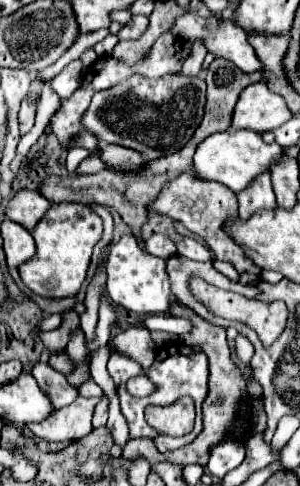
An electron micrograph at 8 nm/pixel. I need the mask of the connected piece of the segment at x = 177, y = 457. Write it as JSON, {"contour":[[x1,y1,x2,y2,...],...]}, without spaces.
{"contour":[[182,307,182,311,178,311,176,317,188,317,192,319,194,323,194,329,186,335,182,335,180,339,186,343,186,345,198,345,206,355,208,355,208,361,210,361,210,391,208,391,208,397,204,401,204,423,208,423,208,429,204,429,190,445,186,447,180,447,176,451,170,451,170,453,160,453,158,451,158,457,156,457,156,463,162,463,162,461,168,461,168,463,174,463,174,465,190,465,190,463,198,463,198,465,206,465,208,463,208,455,210,455,210,447,216,445,218,441,222,439,236,439,236,441,244,441,246,433,248,433,248,427,250,427,250,421,242,415,238,415,238,409,240,409,240,403,242,399,246,399,246,379,242,377,242,371,232,363,230,359,230,349,228,349,228,341,226,341,226,331,218,325,212,325,208,323,206,319,200,319,192,309,188,307]]}

